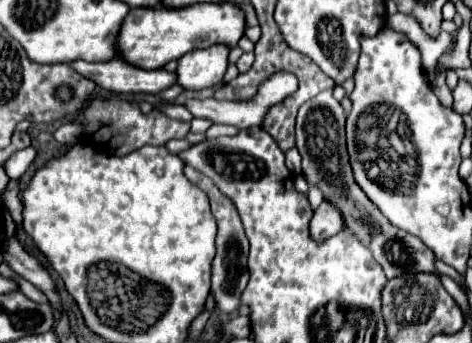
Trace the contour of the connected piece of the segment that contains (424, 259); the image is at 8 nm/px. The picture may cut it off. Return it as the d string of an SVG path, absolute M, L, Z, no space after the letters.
M332 88L320 92L312 100L304 102L298 110L296 148L302 156L304 178L308 184L322 190L326 202L334 204L340 210L344 226L374 254L374 260L382 266L386 278L400 276L402 272L436 272L434 254L430 254L430 248L426 248L416 236L394 228L354 180L350 156L346 150L346 114L332 92Z

